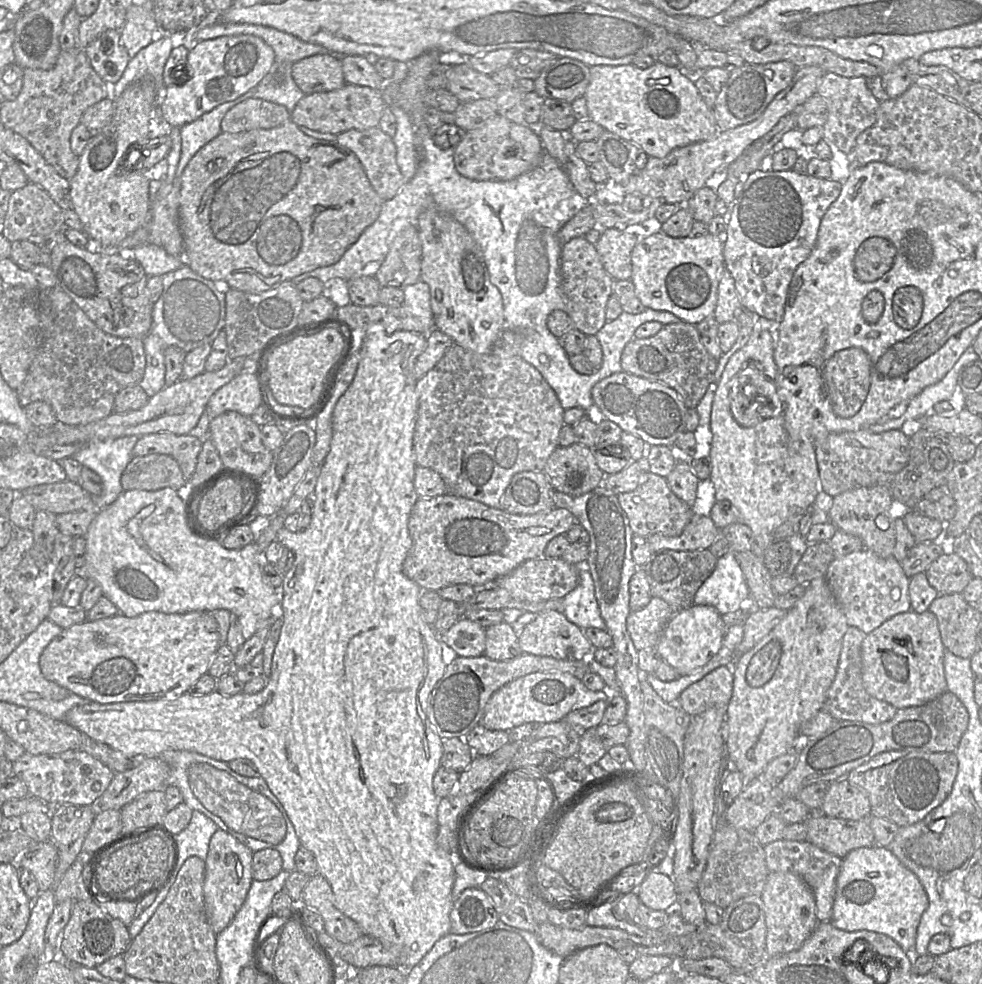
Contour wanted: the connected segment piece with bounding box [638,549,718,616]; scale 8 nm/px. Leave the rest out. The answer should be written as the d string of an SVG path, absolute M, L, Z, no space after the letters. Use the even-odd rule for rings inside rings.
M709 549L696 551L660 550L653 552L641 568L645 571L652 597L661 598L672 610L672 616L694 605L694 597L716 568L718 558Z

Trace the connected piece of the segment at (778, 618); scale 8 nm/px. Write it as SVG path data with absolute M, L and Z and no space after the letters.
M775 607L751 609L744 618L744 636L737 648L737 656L748 652L763 640L787 616L788 611Z

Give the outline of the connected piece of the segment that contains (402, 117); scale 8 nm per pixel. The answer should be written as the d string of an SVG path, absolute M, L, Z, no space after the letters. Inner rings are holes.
M398 106L389 108L396 118L393 140L397 149L397 165L405 178L405 185L395 197L383 202L378 218L363 231L338 262L316 268L288 281L298 284L310 277L317 278L322 283L332 278L346 281L352 279L361 274L368 263L380 263L386 257L395 234L405 226L415 223L423 211L435 207L463 224L479 244L490 281L502 296L504 328L523 334L520 357L541 373L564 410L573 407L584 410L591 408L592 387L600 380L622 371L621 356L624 347L634 339L634 333L641 324L650 321L663 325L682 322L674 314L661 310L645 309L640 314L623 311L615 320L607 321L595 334L602 348L601 367L590 375L577 373L570 365L569 356L559 339L549 331L546 323L552 311L566 311L560 277L563 244L558 238L558 232L577 213L570 201L576 191L567 173L554 158L544 153L536 168L513 180L472 180L457 171L453 149L439 147L431 135L425 137L418 165L415 129L410 117Z

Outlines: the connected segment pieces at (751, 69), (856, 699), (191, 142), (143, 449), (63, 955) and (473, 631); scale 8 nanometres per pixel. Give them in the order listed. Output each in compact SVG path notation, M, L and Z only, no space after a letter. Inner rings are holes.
M789 61L747 64L730 72L727 82L717 93L713 115L718 131L727 131L757 119L774 97L791 83L797 67Z
M849 626L844 635L836 677L830 686L823 711L828 712L837 721L860 721L867 724L880 724L890 721L897 709L885 701L869 695L862 680L862 643L866 634L857 627Z
M250 89L238 98L215 107L193 122L185 124L179 128L181 137L181 154L176 169L177 182L186 165L196 152L222 132L221 121L224 115L232 107L249 98L254 98L254 89Z
M158 432L139 437L132 450L133 457L152 454L165 454L174 458L186 481L193 476L202 442L191 435L175 435L171 432Z
M80 899L74 901L70 919L62 931L57 958L67 963L95 968L112 957L123 955L131 941L128 926L104 912L92 899Z
M460 617L449 630L439 637L441 643L449 646L459 657L484 655L486 646L485 628L464 617Z

